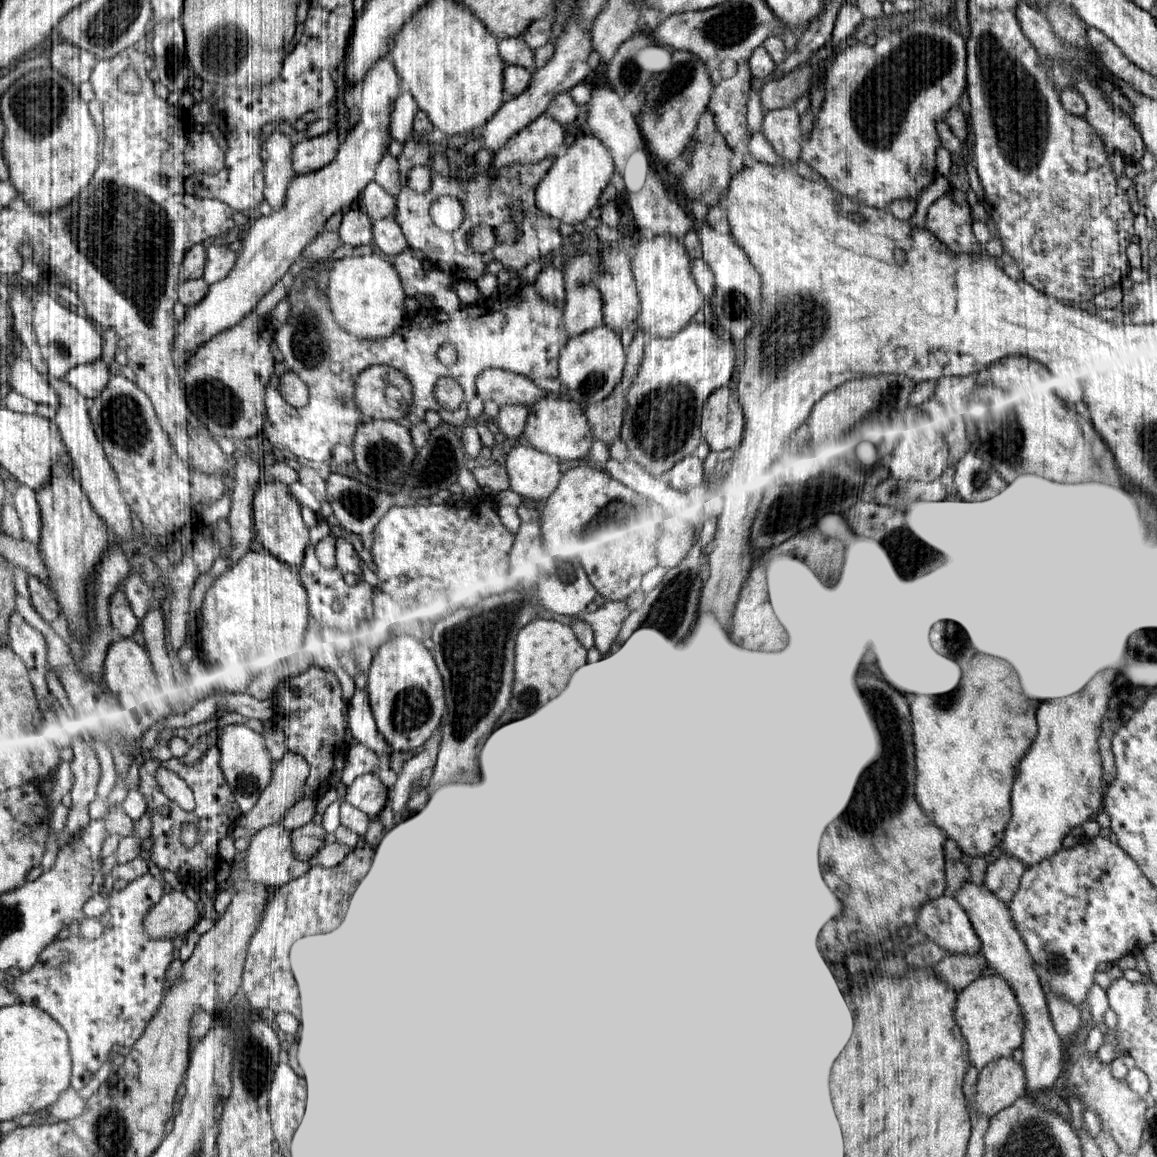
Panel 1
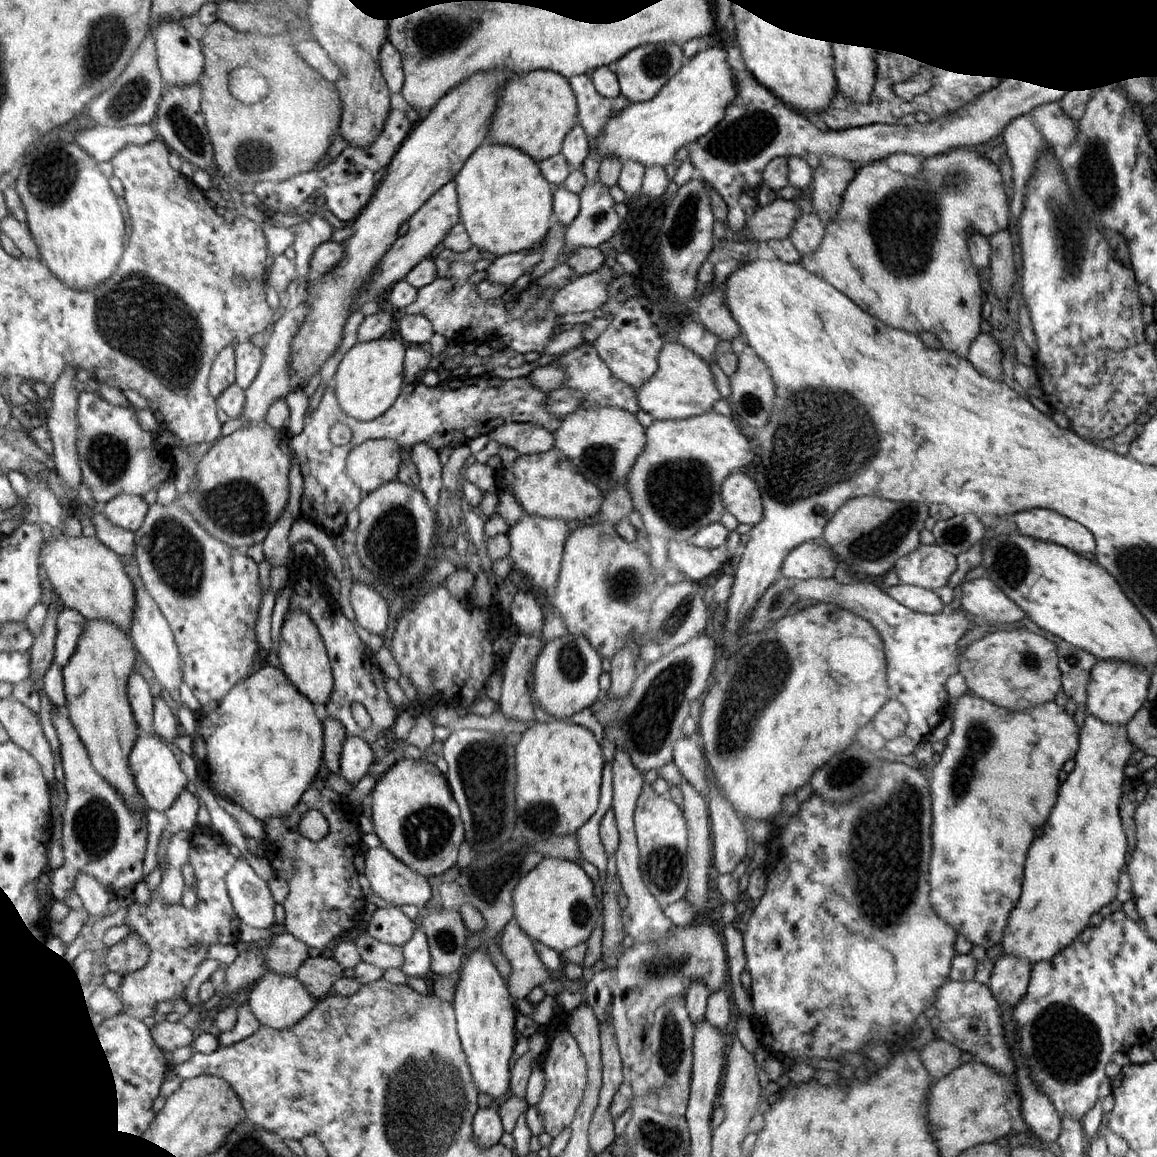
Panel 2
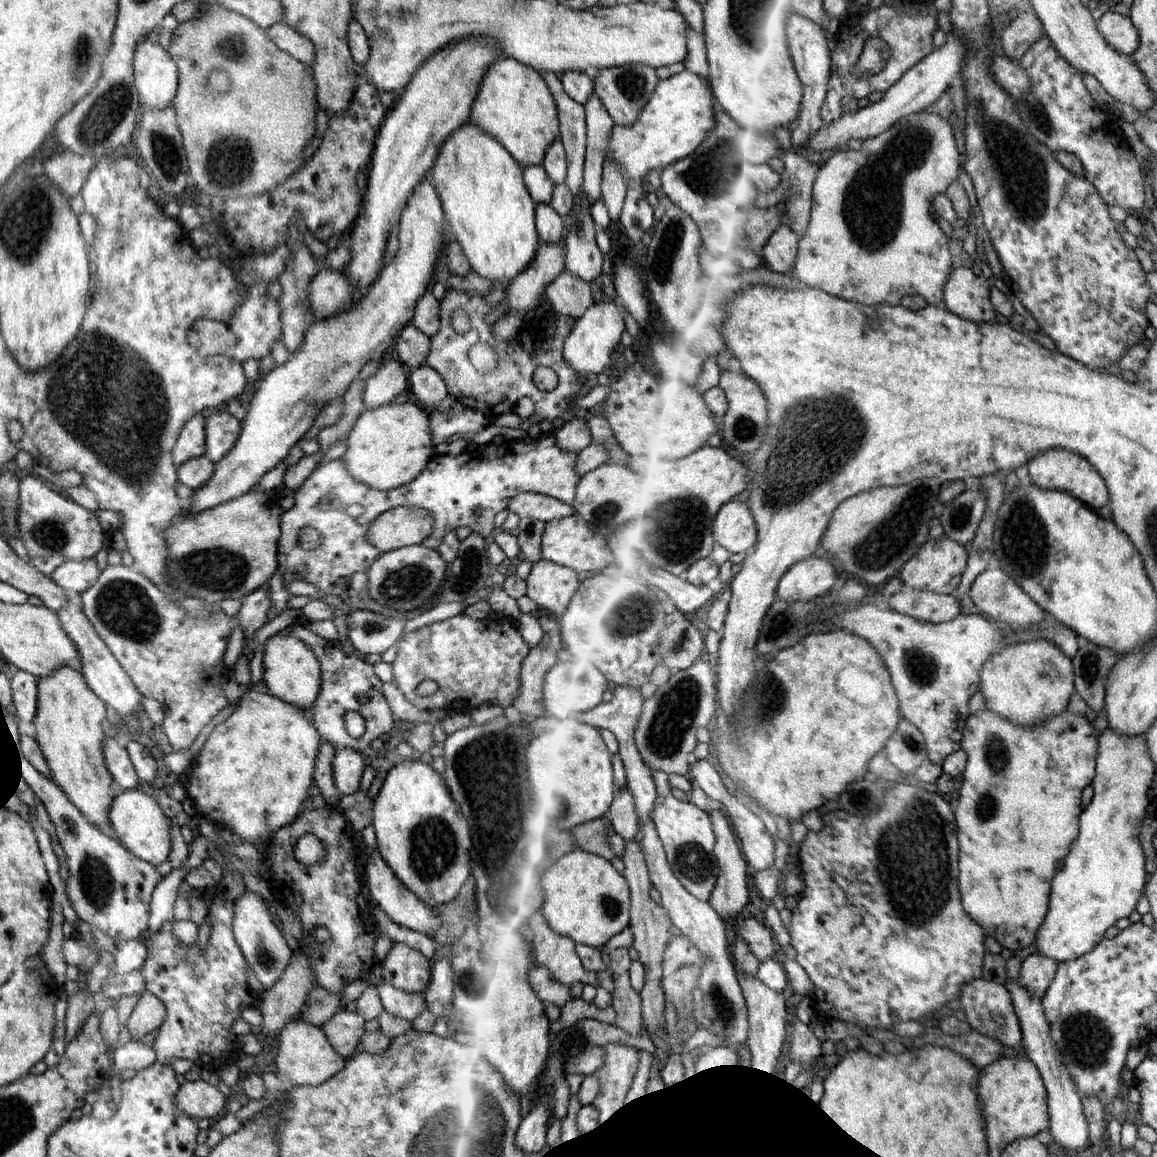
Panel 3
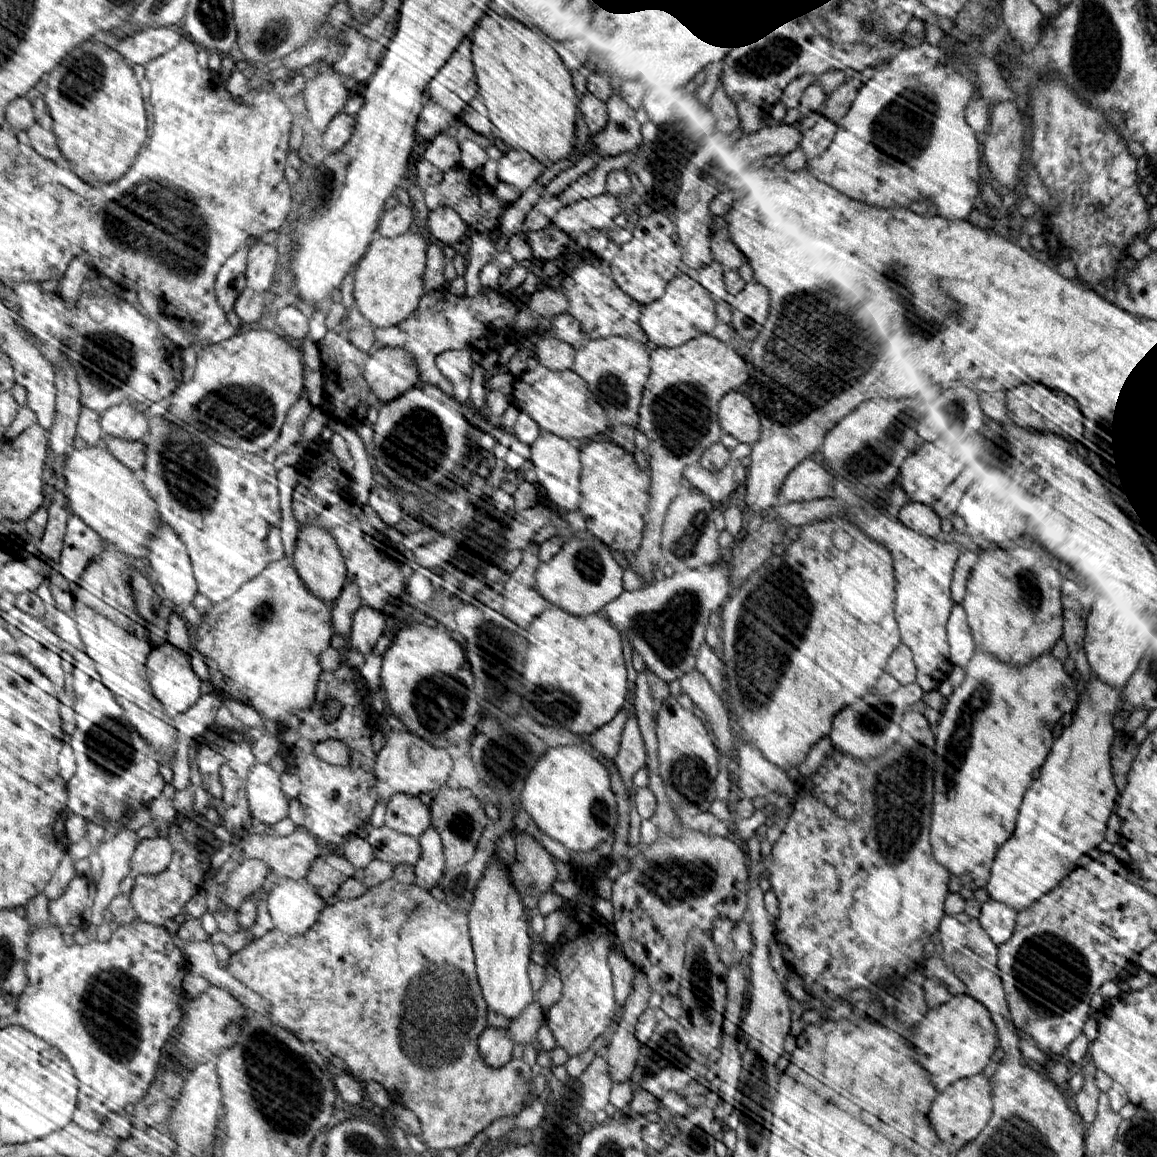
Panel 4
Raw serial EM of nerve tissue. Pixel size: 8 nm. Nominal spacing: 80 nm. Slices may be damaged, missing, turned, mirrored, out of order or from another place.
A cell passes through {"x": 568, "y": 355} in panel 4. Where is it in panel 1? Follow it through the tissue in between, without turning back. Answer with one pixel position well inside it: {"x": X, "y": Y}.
{"x": 506, "y": 389}

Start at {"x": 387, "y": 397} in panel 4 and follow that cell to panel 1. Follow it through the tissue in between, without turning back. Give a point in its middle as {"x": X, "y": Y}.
{"x": 384, "y": 394}

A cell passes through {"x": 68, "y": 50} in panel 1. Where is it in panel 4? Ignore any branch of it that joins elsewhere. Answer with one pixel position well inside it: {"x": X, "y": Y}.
{"x": 144, "y": 47}

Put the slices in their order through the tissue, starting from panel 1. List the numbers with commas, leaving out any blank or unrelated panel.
1, 3, 2, 4

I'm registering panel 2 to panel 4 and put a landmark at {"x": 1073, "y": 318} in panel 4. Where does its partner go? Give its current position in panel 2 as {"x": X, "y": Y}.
{"x": 1082, "y": 462}

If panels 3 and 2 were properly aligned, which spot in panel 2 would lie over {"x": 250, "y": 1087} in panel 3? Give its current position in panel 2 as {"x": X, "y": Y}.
{"x": 220, "y": 1025}

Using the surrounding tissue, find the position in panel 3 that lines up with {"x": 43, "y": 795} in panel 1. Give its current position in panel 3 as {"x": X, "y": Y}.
{"x": 42, "y": 974}

